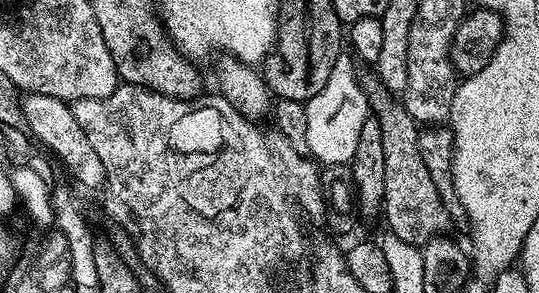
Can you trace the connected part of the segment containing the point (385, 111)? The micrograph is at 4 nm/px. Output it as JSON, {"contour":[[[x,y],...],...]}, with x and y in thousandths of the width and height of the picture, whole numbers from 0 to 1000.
{"contour":[[[701,256],[673,259],[673,317],[681,328],[686,379],[707,416],[707,502],[714,512],[714,676],[707,734],[718,747],[724,802],[751,826],[783,840],[805,805],[824,802],[831,788],[837,747],[803,635],[803,608],[788,549],[781,543],[777,509],[779,427],[748,372],[746,352],[720,314]]]}

